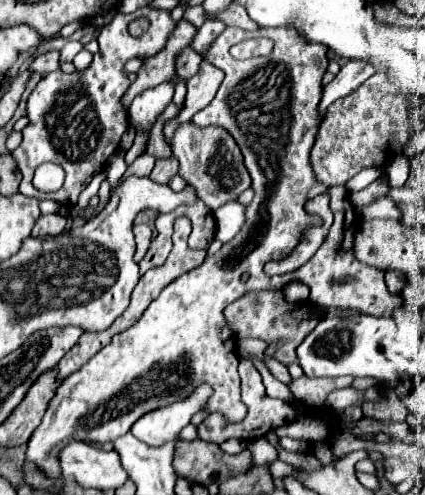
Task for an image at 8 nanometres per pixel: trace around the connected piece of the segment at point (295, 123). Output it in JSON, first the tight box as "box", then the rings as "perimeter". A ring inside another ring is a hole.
{"box":[25,26,403,478],"perimeter":[[[287,26],[253,32],[255,38],[245,42],[239,42],[239,34],[243,34],[243,30],[225,28],[225,32],[203,54],[205,62],[225,72],[225,80],[213,102],[199,110],[191,122],[199,128],[219,126],[231,132],[239,144],[255,190],[255,198],[249,204],[251,210],[247,210],[247,224],[231,242],[223,244],[213,258],[207,258],[199,268],[189,270],[167,284],[137,324],[113,336],[101,352],[57,388],[41,424],[31,434],[25,452],[25,460],[35,462],[45,476],[59,478],[59,452],[67,442],[113,442],[127,434],[133,422],[145,412],[185,398],[201,382],[209,382],[215,390],[205,404],[205,410],[221,412],[231,422],[243,420],[247,408],[239,400],[239,358],[235,354],[235,340],[229,340],[231,332],[225,324],[223,308],[249,290],[273,290],[299,280],[311,288],[311,300],[315,304],[357,308],[363,314],[373,316],[393,316],[393,312],[403,306],[401,296],[389,294],[385,274],[377,268],[365,266],[353,256],[351,232],[355,234],[357,214],[353,212],[345,186],[327,188],[319,184],[309,164],[309,152],[319,126],[317,104],[321,100],[321,78],[329,62],[328,48],[305,42],[295,28]],[[257,36],[271,38],[275,46],[271,46],[267,38]],[[319,194],[329,196],[331,212],[335,216],[327,238],[315,252],[313,260],[295,272],[269,278],[263,272],[265,262],[279,260],[299,244],[301,230],[313,225],[315,218],[307,214],[303,206]],[[347,216],[349,234],[345,250],[339,256],[345,240],[343,226]],[[243,274],[249,274],[247,282],[243,280]]]}

